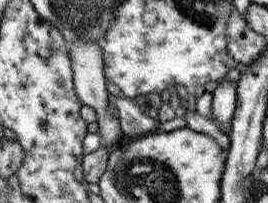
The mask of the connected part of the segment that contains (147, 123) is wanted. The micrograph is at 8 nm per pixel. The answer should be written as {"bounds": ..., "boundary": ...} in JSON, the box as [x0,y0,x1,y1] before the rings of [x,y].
{"bounds":[107,95,160,138],"boundary":[[[107,95],[107,101],[118,110],[116,119],[119,121],[119,127],[122,134],[132,138],[146,135],[153,132],[160,123],[157,119],[150,118],[134,102],[134,99],[120,96],[114,97]]]}

